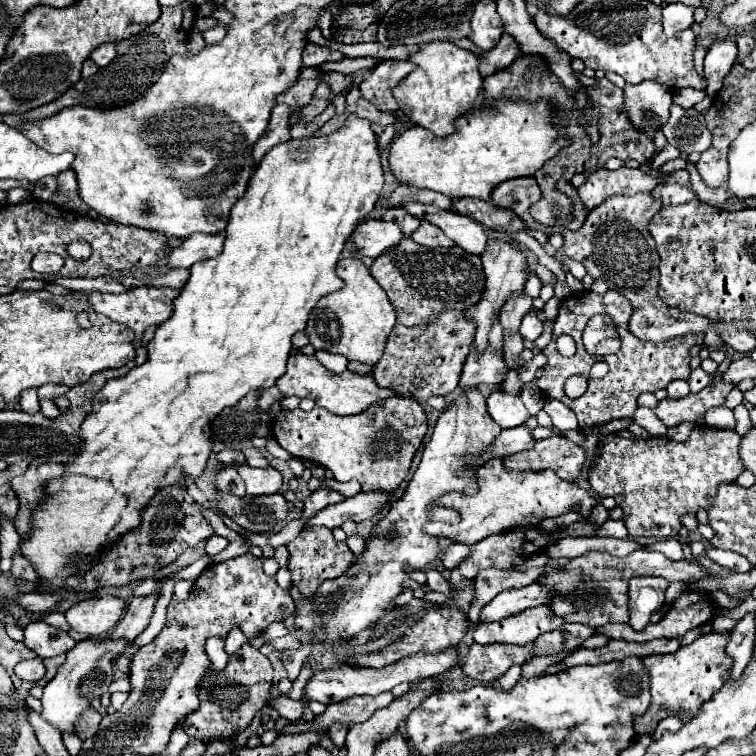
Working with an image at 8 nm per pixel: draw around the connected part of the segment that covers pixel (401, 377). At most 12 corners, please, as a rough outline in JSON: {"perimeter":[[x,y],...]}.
{"perimeter":[[463,311],[397,323],[377,385],[417,401],[451,393],[475,329]]}

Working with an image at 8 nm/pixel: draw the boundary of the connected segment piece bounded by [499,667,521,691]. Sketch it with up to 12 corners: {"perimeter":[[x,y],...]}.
{"perimeter":[[519,667],[509,669],[501,679],[501,689],[511,689],[521,669]]}

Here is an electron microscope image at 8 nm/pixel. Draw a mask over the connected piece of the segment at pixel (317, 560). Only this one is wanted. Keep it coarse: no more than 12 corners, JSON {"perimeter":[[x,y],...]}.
{"perimeter":[[303,529],[289,549],[293,585],[303,597],[353,563],[329,529]]}

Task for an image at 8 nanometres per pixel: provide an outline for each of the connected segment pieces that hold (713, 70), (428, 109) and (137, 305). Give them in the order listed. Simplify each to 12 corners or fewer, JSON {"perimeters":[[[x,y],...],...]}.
{"perimeters":[[[733,39],[713,41],[703,75],[715,97],[737,59]],[[427,41],[393,89],[399,109],[437,137],[481,91],[479,57]],[[177,289],[91,293],[93,311],[125,323],[137,335],[165,323]]]}

